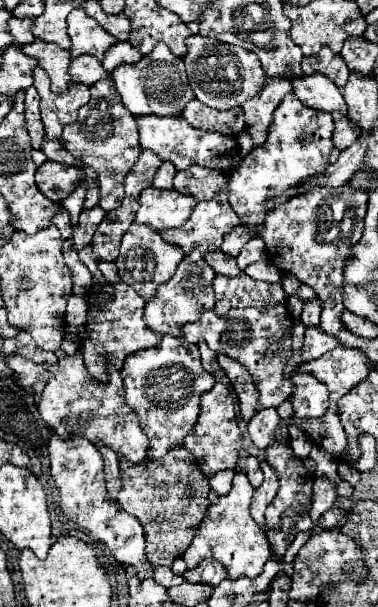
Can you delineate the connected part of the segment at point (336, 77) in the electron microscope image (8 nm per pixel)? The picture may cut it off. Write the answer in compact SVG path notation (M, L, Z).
M322 47L320 53L316 53L312 57L304 57L302 71L304 73L312 73L312 71L324 73L338 87L344 87L348 81L348 75L350 75L346 61L342 61L342 57L338 53L334 53L332 49L326 49L326 47Z

